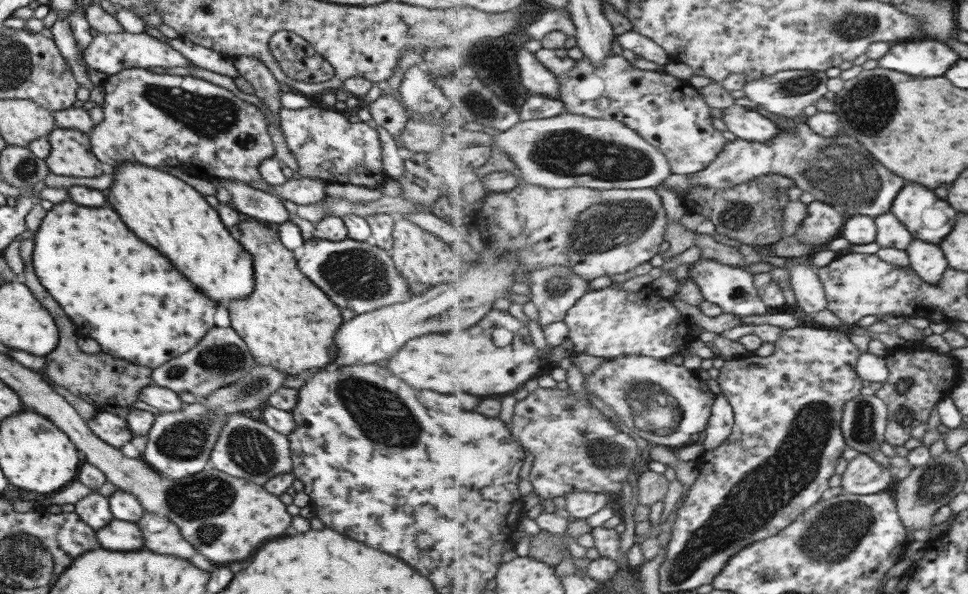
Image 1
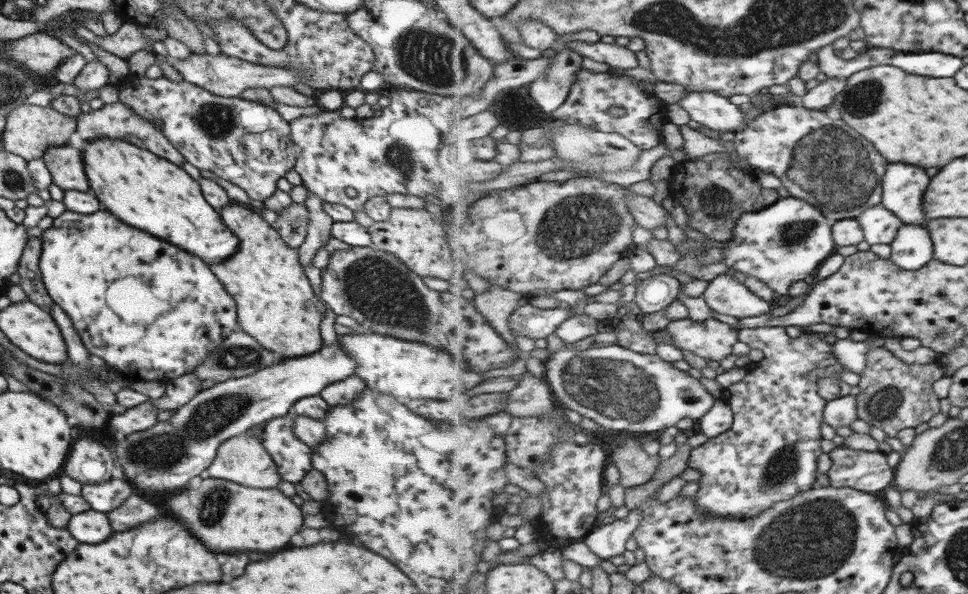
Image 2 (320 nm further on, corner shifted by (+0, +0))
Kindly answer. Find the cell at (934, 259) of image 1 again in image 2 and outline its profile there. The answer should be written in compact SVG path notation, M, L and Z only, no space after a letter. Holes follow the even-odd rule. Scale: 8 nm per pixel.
M919 224L901 227L890 246L893 262L904 270L921 270L934 259L933 240L928 230Z

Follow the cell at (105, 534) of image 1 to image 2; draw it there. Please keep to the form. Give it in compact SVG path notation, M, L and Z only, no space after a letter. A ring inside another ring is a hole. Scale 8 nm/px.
M93 509L71 515L65 527L77 542L85 544L97 544L111 534L107 518L99 512L93 512Z

